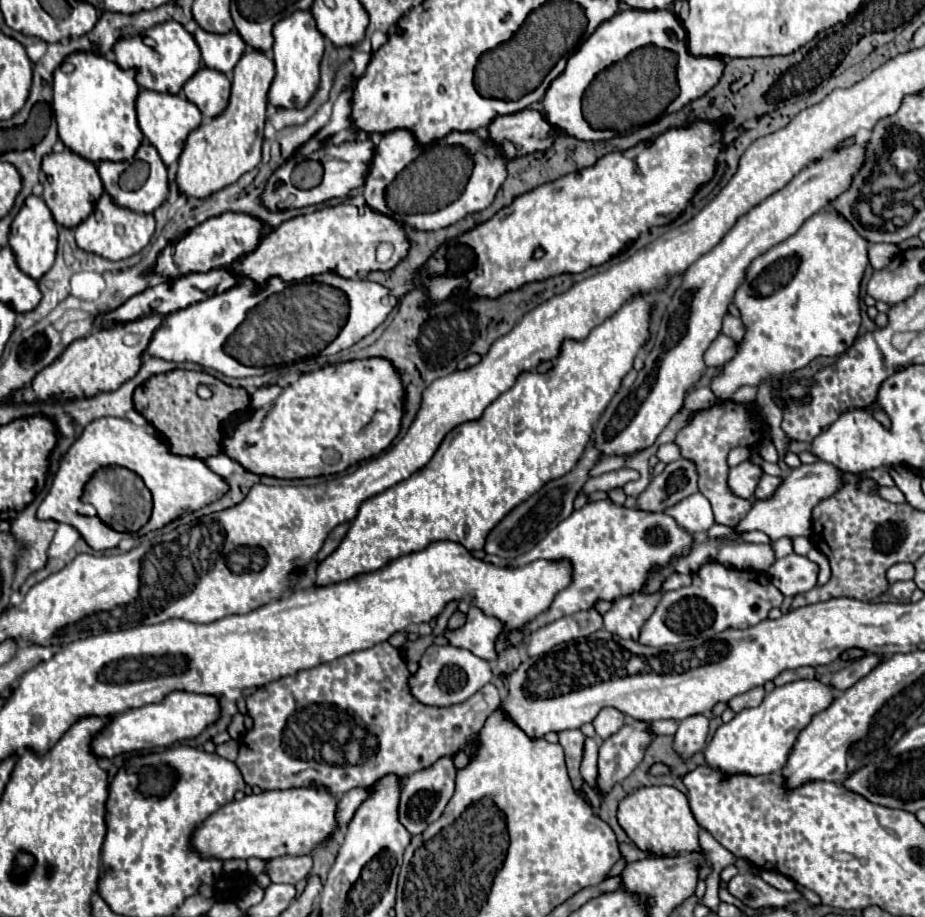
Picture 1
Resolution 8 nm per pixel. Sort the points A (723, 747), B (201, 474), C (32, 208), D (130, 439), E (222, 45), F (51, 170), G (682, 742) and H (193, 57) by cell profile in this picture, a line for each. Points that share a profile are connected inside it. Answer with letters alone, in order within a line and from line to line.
A
B D
C
E
F
G
H

